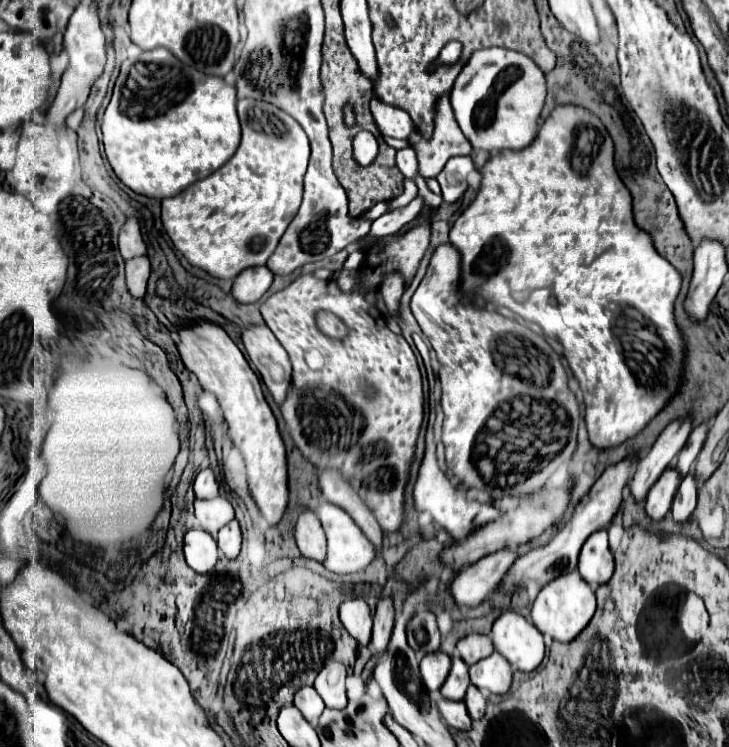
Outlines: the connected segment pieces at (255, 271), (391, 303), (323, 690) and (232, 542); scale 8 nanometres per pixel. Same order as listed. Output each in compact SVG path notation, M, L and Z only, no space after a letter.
M249 267L233 279L231 295L239 303L255 303L273 283L273 273L267 267Z
M395 273L395 275L387 277L383 281L383 285L381 285L381 297L385 301L389 317L393 317L393 319L399 319L397 315L399 315L399 299L401 299L401 295L403 295L403 279L401 279L401 275Z
M329 663L315 679L315 689L329 709L343 709L347 705L345 675L347 669L341 663Z
M233 519L231 523L227 523L217 537L219 549L227 559L237 559L239 551L241 551L241 529L239 523Z

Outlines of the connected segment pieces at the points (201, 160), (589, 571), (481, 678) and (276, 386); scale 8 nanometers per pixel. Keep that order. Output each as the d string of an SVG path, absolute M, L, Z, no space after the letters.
M165 47L145 51L137 61L123 61L111 103L105 109L101 131L107 161L115 175L135 193L153 199L173 197L187 185L211 175L233 157L241 141L235 105L235 87L227 85L221 77L203 75L201 71L187 67Z
M595 531L583 545L579 555L579 571L583 579L587 579L589 585L597 587L611 579L615 571L615 561L609 551L607 543L607 531Z
M497 651L493 655L481 659L479 663L471 665L469 675L471 675L471 683L475 687L479 687L481 691L489 691L493 695L505 695L513 681L511 665Z
M265 323L247 327L241 339L275 403L281 403L285 399L287 387L291 385L291 363L287 351Z

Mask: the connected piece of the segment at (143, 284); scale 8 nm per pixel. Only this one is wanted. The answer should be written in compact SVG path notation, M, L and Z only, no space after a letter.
M137 257L127 261L125 265L127 271L127 289L133 297L143 299L147 291L147 279L149 279L149 259L147 257Z

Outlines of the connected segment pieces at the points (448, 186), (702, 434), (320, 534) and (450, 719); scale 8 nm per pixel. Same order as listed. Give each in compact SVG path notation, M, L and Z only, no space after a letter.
M453 157L437 175L443 201L455 203L467 189L467 175L473 171L471 157Z
M701 423L699 427L695 427L685 443L685 447L681 449L681 453L677 455L675 459L675 467L679 469L681 475L687 475L689 469L691 469L691 463L695 463L703 443L705 443L705 437L707 437L707 429L709 429L709 423Z
M303 511L297 521L297 547L303 557L315 559L323 563L323 555L327 551L327 537L323 525L319 523L313 511Z
M439 701L441 717L455 729L471 729L471 717L467 713L467 707L463 701Z

